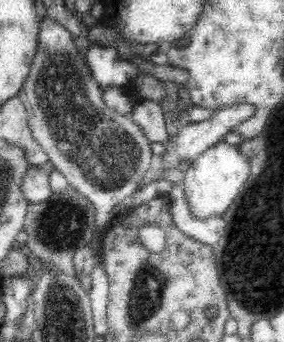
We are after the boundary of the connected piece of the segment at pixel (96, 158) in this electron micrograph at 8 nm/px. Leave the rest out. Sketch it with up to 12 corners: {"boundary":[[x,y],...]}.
{"boundary":[[45,17],[18,96],[33,137],[96,211],[154,156],[105,105],[74,38]]}

